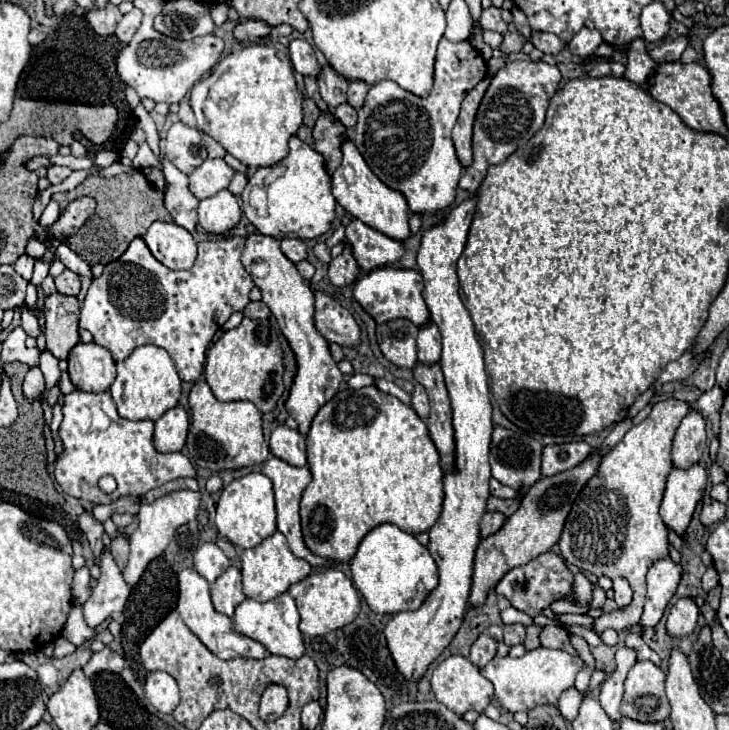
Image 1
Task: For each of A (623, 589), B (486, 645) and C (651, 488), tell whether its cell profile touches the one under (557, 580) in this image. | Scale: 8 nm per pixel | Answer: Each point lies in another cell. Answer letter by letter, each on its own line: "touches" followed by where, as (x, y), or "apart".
A: apart
B: apart
C: touches (563, 558)

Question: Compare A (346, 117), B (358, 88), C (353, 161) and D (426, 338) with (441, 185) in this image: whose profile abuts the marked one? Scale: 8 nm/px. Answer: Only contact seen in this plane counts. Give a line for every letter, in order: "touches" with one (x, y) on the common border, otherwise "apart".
A: touches (356, 119)
B: touches (364, 99)
C: touches (378, 177)
D: apart

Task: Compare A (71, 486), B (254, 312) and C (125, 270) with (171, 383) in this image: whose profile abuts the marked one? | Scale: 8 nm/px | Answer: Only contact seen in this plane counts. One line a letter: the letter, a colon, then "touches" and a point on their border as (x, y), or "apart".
A: touches (124, 417)
B: apart
C: touches (159, 347)

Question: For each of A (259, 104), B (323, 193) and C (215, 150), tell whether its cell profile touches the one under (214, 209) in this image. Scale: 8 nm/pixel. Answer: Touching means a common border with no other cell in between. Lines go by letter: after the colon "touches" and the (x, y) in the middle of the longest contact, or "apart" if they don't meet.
A: apart
B: touches (241, 207)
C: apart

